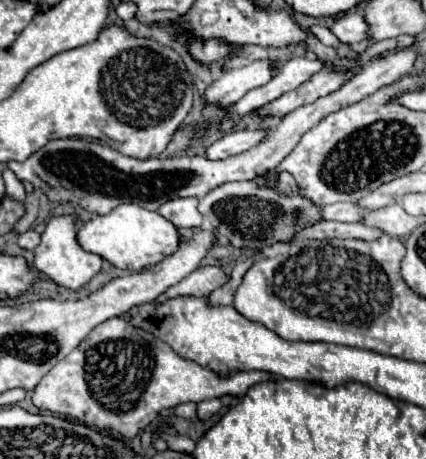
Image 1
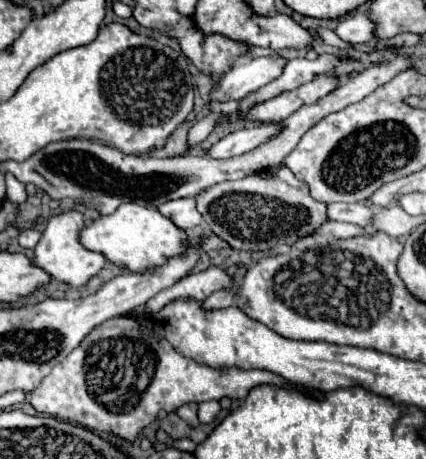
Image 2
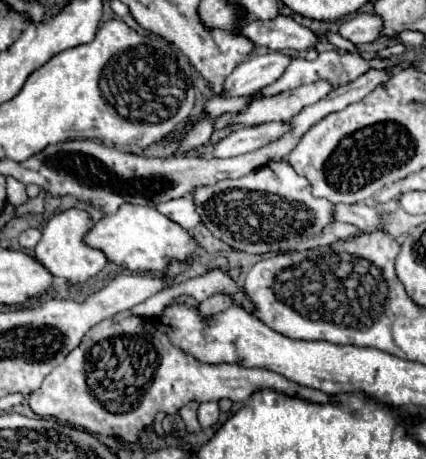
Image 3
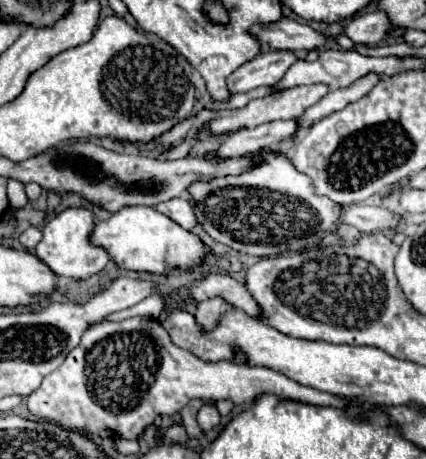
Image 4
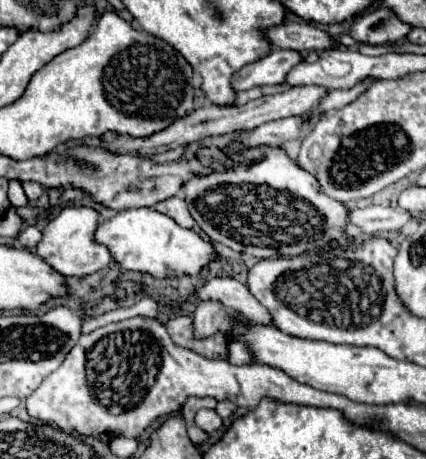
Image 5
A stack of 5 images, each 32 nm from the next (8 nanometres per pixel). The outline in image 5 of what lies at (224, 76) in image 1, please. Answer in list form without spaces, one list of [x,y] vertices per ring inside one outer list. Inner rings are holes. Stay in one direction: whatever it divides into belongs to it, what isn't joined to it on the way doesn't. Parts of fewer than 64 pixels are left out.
[[[274,48],[260,60],[240,68],[230,78],[230,86],[234,92],[242,92],[256,86],[264,86],[264,84],[282,84],[290,68],[296,66],[298,62],[302,62],[302,56],[298,52]]]

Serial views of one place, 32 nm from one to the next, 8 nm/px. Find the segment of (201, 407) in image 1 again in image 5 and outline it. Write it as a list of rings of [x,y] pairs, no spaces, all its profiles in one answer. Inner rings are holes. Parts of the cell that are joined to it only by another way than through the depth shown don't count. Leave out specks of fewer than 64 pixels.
[[[202,408],[198,410],[196,414],[196,424],[204,430],[204,432],[214,432],[222,426],[222,418],[216,414],[216,410],[208,410],[208,408]]]

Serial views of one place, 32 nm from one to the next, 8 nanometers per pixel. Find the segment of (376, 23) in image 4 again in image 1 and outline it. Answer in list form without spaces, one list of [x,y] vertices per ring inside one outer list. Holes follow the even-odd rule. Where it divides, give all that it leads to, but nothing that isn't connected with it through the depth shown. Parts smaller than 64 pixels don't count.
[[[346,12],[346,14],[338,16],[334,20],[334,24],[330,26],[330,30],[344,44],[368,40],[368,34],[366,34],[368,24],[364,22],[364,16],[360,12]]]

